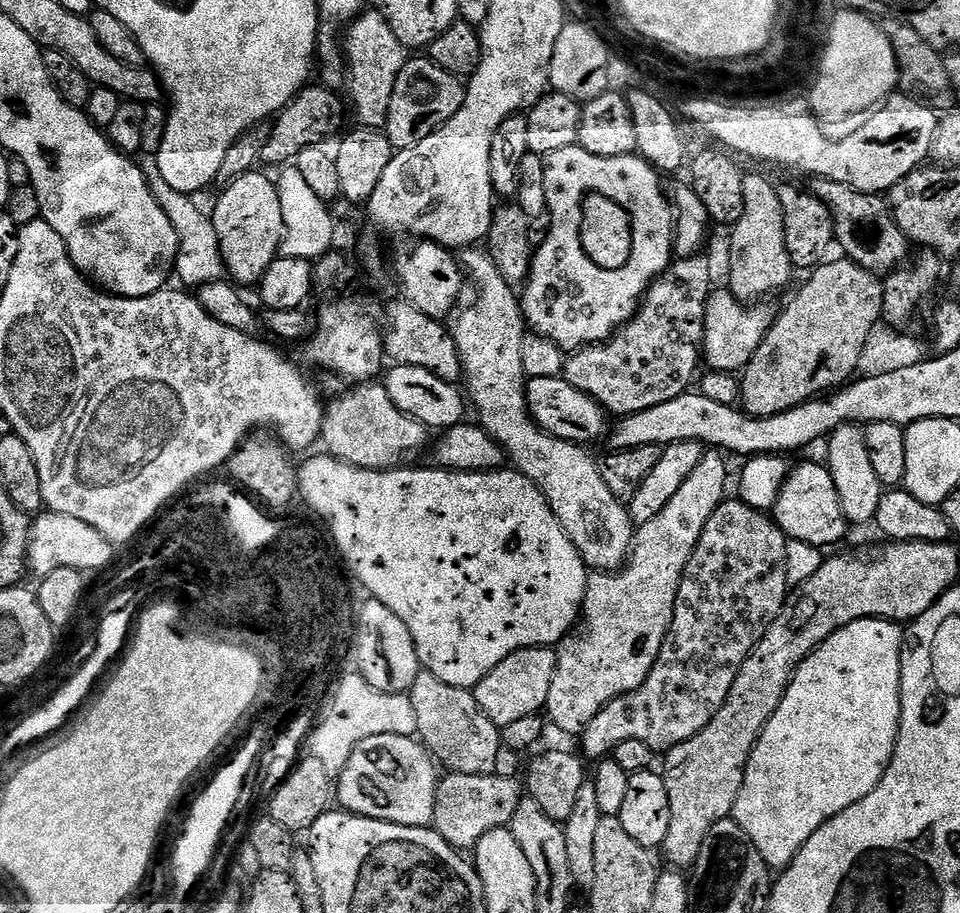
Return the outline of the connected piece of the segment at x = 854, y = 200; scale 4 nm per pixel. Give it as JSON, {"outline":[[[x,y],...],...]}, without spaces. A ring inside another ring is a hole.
{"outline":[[[819,178],[811,181],[810,191],[830,210],[836,223],[835,243],[844,251],[841,253],[847,259],[868,272],[877,274],[891,274],[909,259],[908,236],[898,226],[895,215],[883,195],[866,194],[842,182],[830,182]]]}

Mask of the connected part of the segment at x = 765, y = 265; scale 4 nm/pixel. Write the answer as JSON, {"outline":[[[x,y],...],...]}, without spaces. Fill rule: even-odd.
{"outline":[[[745,175],[742,182],[744,188],[744,208],[742,218],[731,229],[732,245],[728,248],[728,284],[727,287],[745,302],[760,302],[764,296],[772,296],[780,292],[792,280],[794,269],[790,262],[790,254],[786,250],[786,226],[782,222],[782,202],[776,193],[777,185],[771,184],[764,176]]]}

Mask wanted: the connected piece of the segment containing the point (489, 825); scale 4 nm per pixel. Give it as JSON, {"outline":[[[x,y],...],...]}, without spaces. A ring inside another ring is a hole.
{"outline":[[[448,772],[445,777],[445,780],[443,777],[436,786],[431,827],[440,833],[440,837],[451,848],[475,849],[477,842],[484,834],[490,834],[490,830],[511,825],[522,799],[522,784],[519,779],[511,780],[495,774],[479,776],[461,772]]]}

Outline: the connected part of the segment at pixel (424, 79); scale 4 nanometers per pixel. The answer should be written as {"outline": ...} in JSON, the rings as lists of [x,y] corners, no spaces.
{"outline":[[[409,59],[404,69],[398,74],[394,85],[394,94],[390,103],[388,125],[388,141],[393,149],[413,148],[422,142],[422,138],[430,138],[436,128],[441,128],[458,110],[464,101],[465,85],[457,77],[446,74],[431,60]]]}

